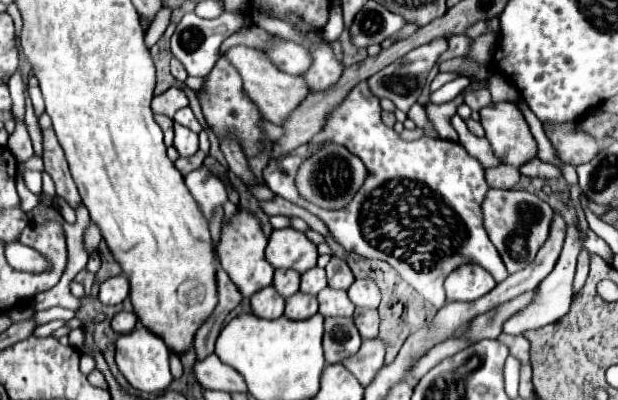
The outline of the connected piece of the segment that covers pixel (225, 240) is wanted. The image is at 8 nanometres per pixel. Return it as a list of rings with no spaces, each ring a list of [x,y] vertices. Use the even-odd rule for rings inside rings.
[[[237,207],[237,213],[221,227],[221,239],[217,241],[217,257],[221,261],[221,267],[231,277],[231,281],[243,293],[243,297],[251,297],[259,289],[269,287],[273,283],[275,269],[265,259],[265,247],[267,247],[267,237],[263,235],[257,217],[247,209]]]

